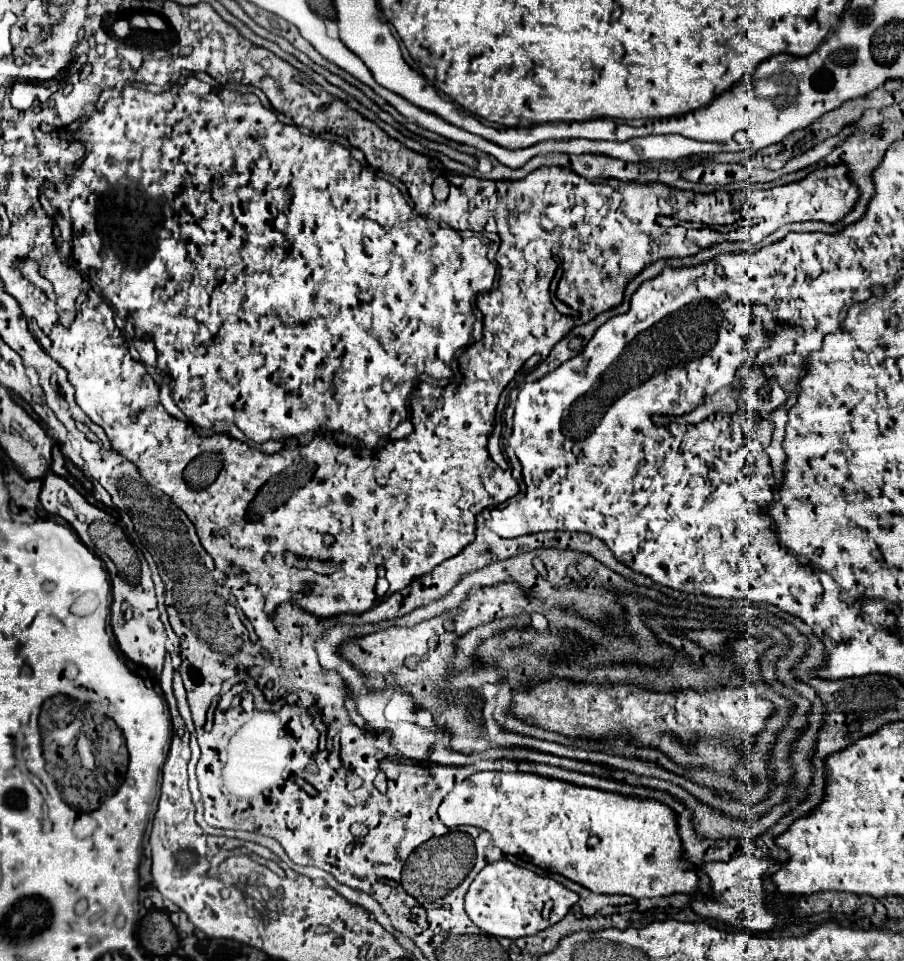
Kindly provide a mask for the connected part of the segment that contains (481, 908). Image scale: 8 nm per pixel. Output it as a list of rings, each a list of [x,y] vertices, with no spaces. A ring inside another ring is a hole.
[[[508,860],[486,864],[486,868],[476,876],[476,880],[470,884],[466,892],[466,912],[470,920],[492,936],[504,936],[512,940],[522,936],[534,936],[546,926],[560,922],[576,902],[578,902],[578,894],[574,894],[560,882],[538,876],[536,872],[516,866]],[[546,900],[554,902],[548,920],[542,918]]]

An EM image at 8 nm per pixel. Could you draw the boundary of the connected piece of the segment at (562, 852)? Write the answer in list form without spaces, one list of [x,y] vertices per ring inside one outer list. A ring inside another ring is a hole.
[[[476,772],[460,782],[438,808],[446,826],[472,824],[492,836],[494,846],[514,856],[528,856],[536,866],[562,874],[596,894],[628,894],[632,898],[654,898],[672,894],[700,894],[700,878],[688,868],[688,860],[678,834],[676,812],[654,798],[636,798],[612,794],[598,788],[576,786],[564,780],[538,774],[506,772],[502,784],[492,782],[492,772]],[[590,836],[598,836],[596,848],[588,844]]]

